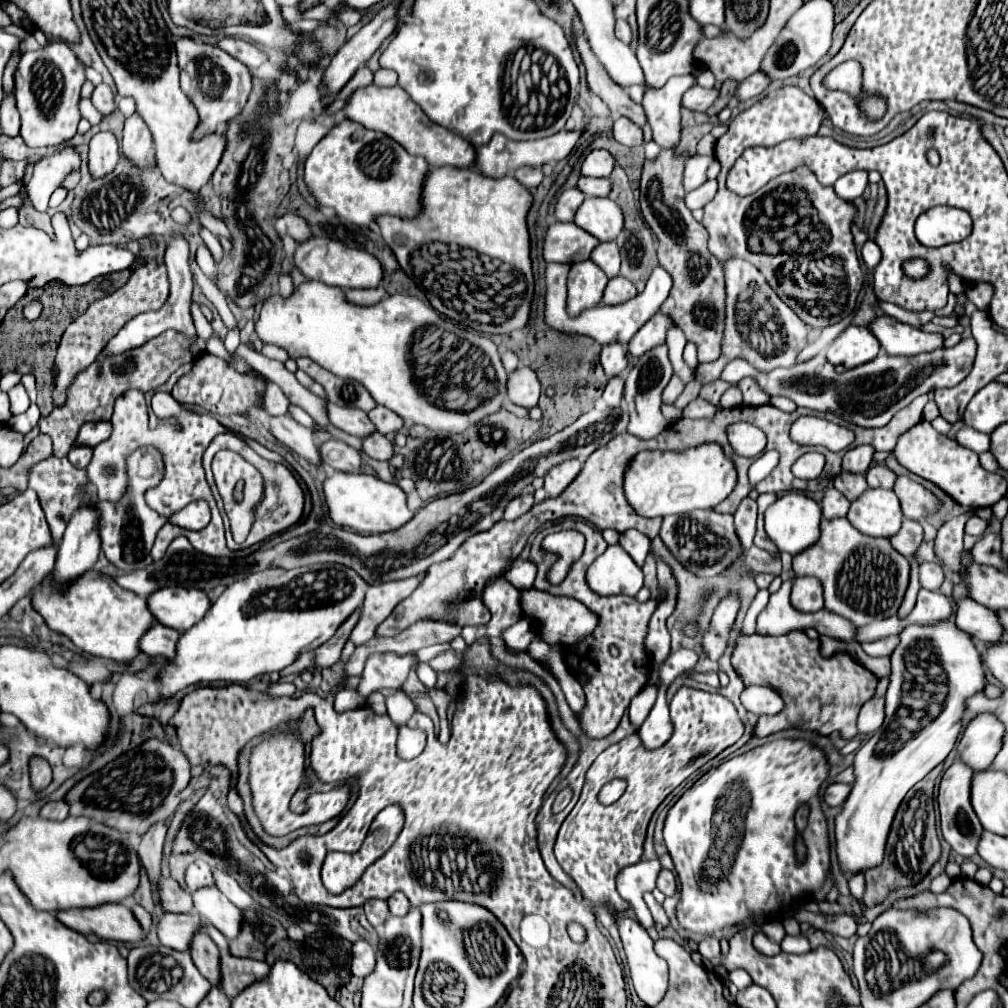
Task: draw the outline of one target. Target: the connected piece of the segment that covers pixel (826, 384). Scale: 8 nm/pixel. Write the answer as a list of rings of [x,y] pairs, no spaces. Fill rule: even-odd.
[[[973,338],[961,340],[953,348],[939,348],[931,354],[921,354],[921,358],[897,358],[889,354],[879,354],[875,360],[845,370],[841,374],[835,372],[835,366],[823,358],[815,356],[803,364],[795,364],[791,368],[779,368],[771,374],[759,374],[753,370],[751,364],[737,358],[729,362],[721,374],[721,380],[725,382],[739,382],[745,376],[759,378],[759,384],[771,394],[771,396],[787,396],[797,406],[821,410],[821,412],[833,412],[853,424],[877,428],[885,426],[895,412],[899,412],[903,406],[907,406],[913,398],[927,394],[935,388],[951,388],[959,384],[973,368],[977,344]]]

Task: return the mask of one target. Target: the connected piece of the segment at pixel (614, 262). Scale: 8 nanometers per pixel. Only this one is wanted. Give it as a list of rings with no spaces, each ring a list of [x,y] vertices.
[[[601,242],[595,252],[591,252],[591,260],[609,276],[615,278],[619,274],[619,266],[621,266],[621,256],[619,256],[619,248],[615,246],[615,242]]]

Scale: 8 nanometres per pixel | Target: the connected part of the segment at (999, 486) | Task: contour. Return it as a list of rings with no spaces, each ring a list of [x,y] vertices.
[[[925,420],[915,424],[905,434],[899,436],[893,454],[895,454],[897,462],[901,466],[905,466],[909,472],[943,486],[943,490],[947,494],[951,494],[963,506],[975,506],[975,508],[993,506],[1007,492],[1007,480],[1003,476],[983,470],[979,456],[973,450],[961,446],[957,440],[953,440],[949,436],[939,434]]]

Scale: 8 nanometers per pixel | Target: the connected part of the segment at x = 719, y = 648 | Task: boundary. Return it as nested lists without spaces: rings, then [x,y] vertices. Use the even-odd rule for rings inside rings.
[[[735,594],[725,596],[711,618],[709,628],[703,634],[703,652],[707,654],[709,660],[719,660],[727,648],[729,632],[733,628],[733,622],[737,618],[737,612],[741,608],[741,600]]]

